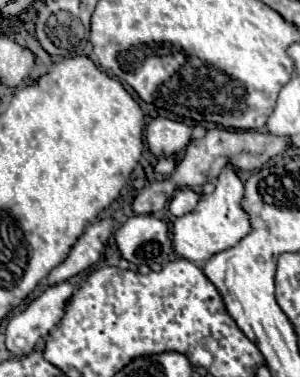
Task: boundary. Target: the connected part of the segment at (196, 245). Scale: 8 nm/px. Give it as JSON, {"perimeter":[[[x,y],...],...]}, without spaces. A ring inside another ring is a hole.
{"perimeter":[[[227,163],[217,177],[215,191],[211,195],[205,195],[191,213],[177,217],[173,221],[171,241],[173,241],[175,253],[193,263],[205,263],[215,253],[237,245],[251,231],[249,215],[241,209],[241,203],[239,203],[241,197],[243,197],[243,183],[237,177],[237,173],[233,173],[233,165]]]}

